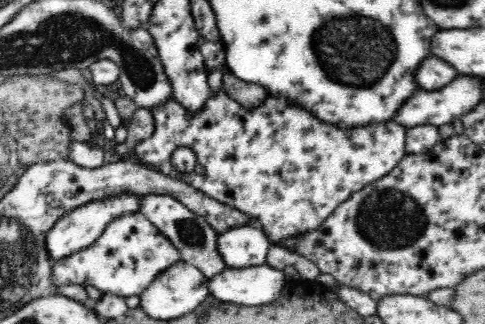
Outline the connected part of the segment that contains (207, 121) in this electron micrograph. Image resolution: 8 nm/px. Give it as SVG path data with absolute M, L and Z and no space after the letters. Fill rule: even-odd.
M221 90L217 96L209 98L209 102L205 104L205 108L201 112L197 112L195 116L190 116L188 112L176 101L171 98L167 104L159 106L159 108L153 108L151 110L153 118L155 119L155 132L153 136L148 139L137 141L132 148L132 154L130 159L147 166L149 169L159 171L166 176L181 180L183 183L191 185L193 188L205 193L209 198L229 205L231 208L243 212L247 216L251 216L257 221L265 231L268 239L273 245L281 244L283 240L297 240L305 234L311 234L313 230L317 230L333 214L333 210L340 204L343 204L345 200L349 200L351 195L355 192L359 192L362 188L365 188L368 184L373 184L386 176L403 160L406 155L406 130L403 125L393 121L384 124L369 124L365 126L359 126L357 128L347 128L347 130L341 130L335 128L332 124L323 124L320 120L313 118L306 110L303 110L299 106L292 106L287 104L284 98L273 98L268 97L263 100L263 104L259 108L253 108L253 110L245 110L236 100L229 98L224 90ZM177 148L190 148L195 156L196 163L193 171L191 172L180 172L171 163L171 154L177 150Z

